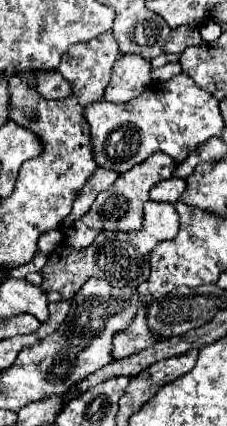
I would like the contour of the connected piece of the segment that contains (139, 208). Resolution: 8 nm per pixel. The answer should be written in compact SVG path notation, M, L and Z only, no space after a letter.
M155 152L145 162L133 166L127 174L119 174L115 184L107 192L101 192L95 198L93 206L89 208L89 212L85 216L75 220L69 228L61 226L61 230L63 230L63 244L81 250L81 248L87 248L95 240L97 232L103 232L103 230L135 232L135 230L139 230L143 226L143 204L149 200L151 186L155 186L161 180L171 178L173 170L175 170L175 162L167 154Z

